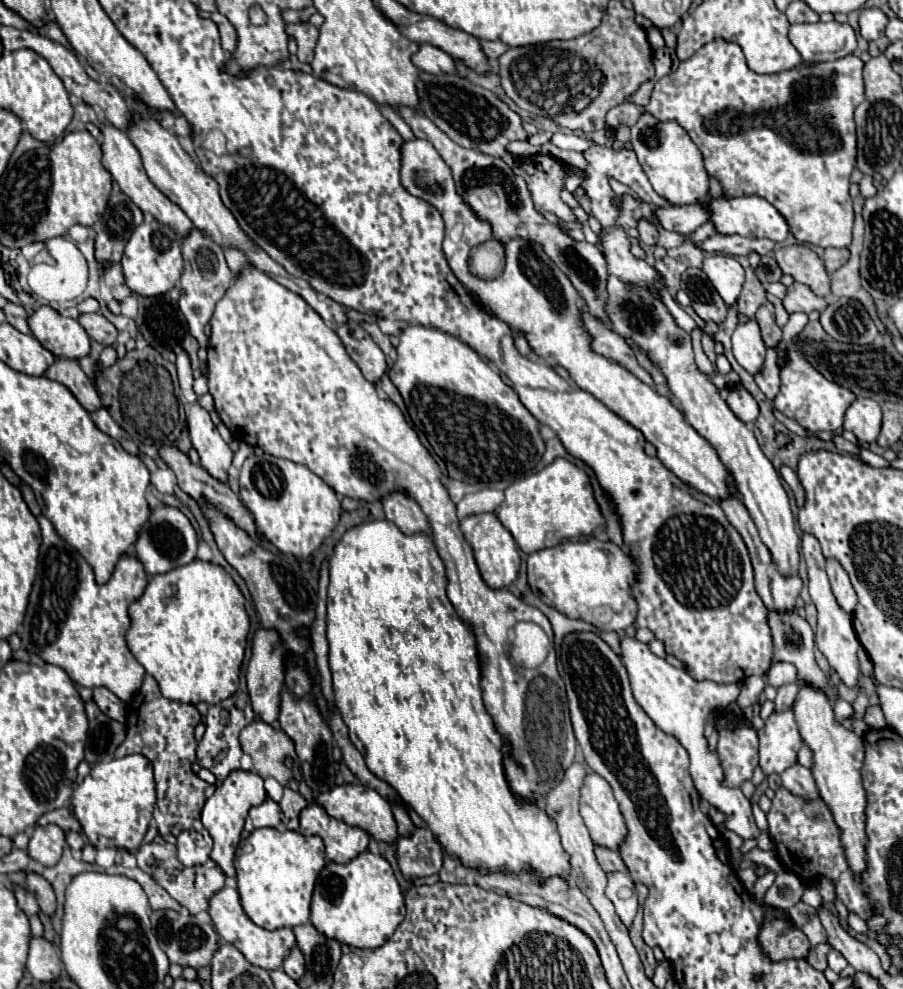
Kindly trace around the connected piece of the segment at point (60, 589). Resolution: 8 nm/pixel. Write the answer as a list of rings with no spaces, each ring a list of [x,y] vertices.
[[[44,515],[38,517],[38,523],[42,529],[40,563],[20,635],[24,649],[38,653],[46,663],[62,667],[76,685],[104,685],[122,701],[130,701],[146,675],[124,639],[130,627],[128,605],[136,601],[148,585],[144,565],[132,553],[124,553],[112,577],[104,585],[98,585],[92,567],[56,533],[52,523]]]

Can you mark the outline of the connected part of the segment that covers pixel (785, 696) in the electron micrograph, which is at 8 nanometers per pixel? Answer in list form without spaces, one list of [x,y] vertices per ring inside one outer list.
[[[785,684],[778,688],[776,698],[774,700],[774,711],[782,712],[787,708],[790,708],[796,695],[798,694],[798,684]]]

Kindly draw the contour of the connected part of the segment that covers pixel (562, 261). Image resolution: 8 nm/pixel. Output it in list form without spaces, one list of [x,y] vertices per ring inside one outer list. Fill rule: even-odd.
[[[400,107],[400,115],[412,127],[414,135],[420,139],[428,139],[436,147],[440,157],[448,163],[458,195],[464,199],[464,203],[468,203],[468,207],[472,207],[472,211],[476,211],[476,217],[480,217],[492,225],[492,239],[500,239],[500,241],[508,243],[508,239],[520,237],[524,241],[540,245],[544,249],[544,253],[556,263],[556,267],[560,271],[564,271],[564,275],[568,275],[570,283],[576,287],[576,293],[588,305],[588,311],[594,317],[598,317],[600,321],[608,323],[608,315],[606,315],[608,271],[606,271],[606,259],[600,253],[600,249],[586,241],[580,241],[580,243],[574,241],[568,235],[566,225],[550,223],[540,211],[536,211],[536,207],[532,203],[532,195],[528,191],[528,185],[502,159],[456,145],[428,117],[416,113],[410,107]]]

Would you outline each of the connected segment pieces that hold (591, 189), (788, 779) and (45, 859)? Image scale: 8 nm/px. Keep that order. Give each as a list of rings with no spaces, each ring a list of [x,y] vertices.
[[[590,147],[584,151],[584,157],[588,161],[588,169],[584,171],[588,175],[586,181],[582,181],[582,185],[586,187],[588,191],[588,197],[592,199],[592,215],[600,221],[602,227],[610,227],[612,223],[616,223],[616,217],[620,215],[618,209],[612,205],[612,199],[614,199],[614,191],[610,189],[608,185],[608,177],[616,177],[620,183],[628,185],[632,191],[638,193],[638,197],[642,201],[648,201],[648,203],[656,203],[656,205],[662,205],[662,207],[670,207],[670,203],[666,199],[662,199],[660,195],[656,195],[656,191],[652,189],[648,177],[644,175],[642,167],[638,165],[638,159],[634,155],[632,149],[620,149],[620,151],[614,151],[612,147]]]
[[[794,763],[792,767],[788,767],[782,775],[782,785],[792,791],[794,795],[800,795],[804,799],[816,799],[818,791],[816,791],[816,783],[812,779],[810,769],[802,767],[800,763]]]
[[[38,825],[30,837],[28,855],[46,867],[52,867],[60,861],[64,845],[66,845],[64,831],[58,825],[46,825],[46,827]]]

